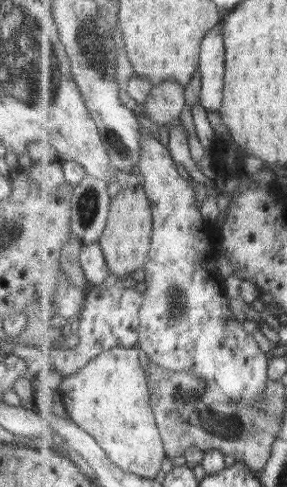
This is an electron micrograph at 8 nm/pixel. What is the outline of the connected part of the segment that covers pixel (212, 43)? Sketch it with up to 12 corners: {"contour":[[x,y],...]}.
{"contour":[[224,24],[205,38],[203,102],[225,105],[227,42]]}

